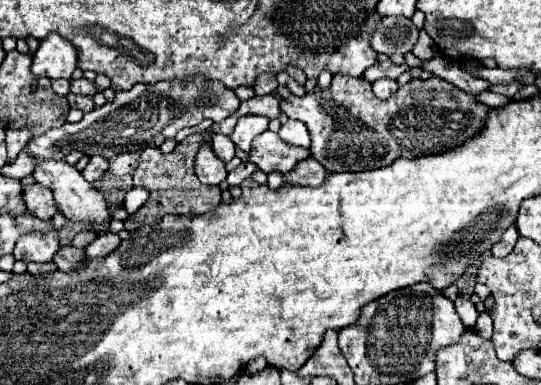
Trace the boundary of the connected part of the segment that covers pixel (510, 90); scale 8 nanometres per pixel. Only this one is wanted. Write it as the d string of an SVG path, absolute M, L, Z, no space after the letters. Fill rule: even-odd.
M512 81L510 85L490 85L490 91L494 93L500 93L500 95L506 95L506 97L516 97L518 95L518 89L520 89L520 81Z

